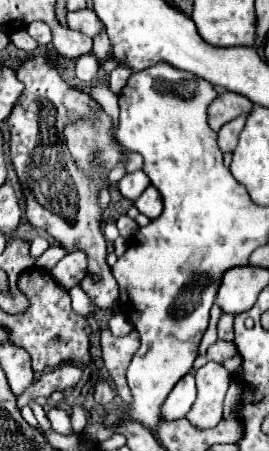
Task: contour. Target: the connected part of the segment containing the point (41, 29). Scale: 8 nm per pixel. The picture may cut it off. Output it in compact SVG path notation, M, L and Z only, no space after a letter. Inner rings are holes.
M33 22L27 26L27 32L31 38L37 40L37 44L49 44L51 42L51 30L43 22Z

